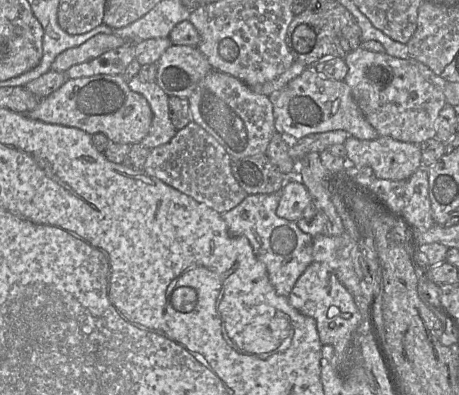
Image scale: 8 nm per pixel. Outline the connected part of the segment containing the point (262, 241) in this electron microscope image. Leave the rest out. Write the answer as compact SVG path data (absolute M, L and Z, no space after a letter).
M281 190L271 194L247 195L239 205L221 216L232 235L243 235L249 240L255 256L265 264L277 294L288 297L298 278L313 262L313 237L303 232L295 222L277 216L281 195Z

